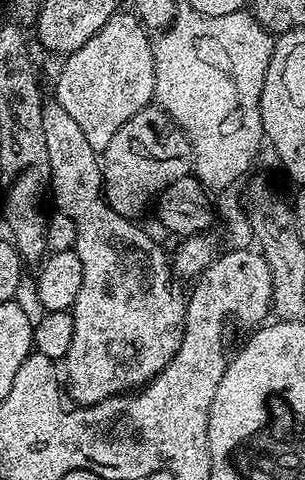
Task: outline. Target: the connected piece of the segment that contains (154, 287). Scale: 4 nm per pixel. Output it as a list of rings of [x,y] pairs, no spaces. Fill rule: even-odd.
[[[54,99],[44,100],[43,110],[41,111],[41,128],[45,130],[45,148],[49,151],[49,171],[51,172],[49,197],[52,202],[55,200],[54,208],[58,212],[69,215],[69,219],[73,219],[73,227],[77,227],[77,239],[75,240],[74,250],[83,264],[81,291],[77,291],[75,304],[69,310],[73,319],[73,343],[69,343],[69,351],[65,358],[65,366],[67,365],[65,389],[69,397],[69,392],[71,392],[71,397],[75,400],[72,402],[76,406],[96,405],[110,397],[126,394],[128,391],[142,390],[147,382],[152,381],[158,373],[163,371],[183,342],[183,328],[187,323],[187,302],[184,294],[179,294],[175,290],[174,283],[171,282],[171,277],[173,278],[173,265],[169,260],[168,254],[163,252],[157,244],[153,243],[153,240],[145,235],[145,231],[138,224],[133,223],[132,218],[117,215],[117,211],[113,211],[107,206],[106,200],[101,196],[103,170],[101,168],[100,154],[93,147],[89,147],[89,139],[85,139],[85,134],[82,133],[81,127],[77,127],[77,123],[70,117],[69,111],[65,111],[65,107],[61,107],[59,102]]]

